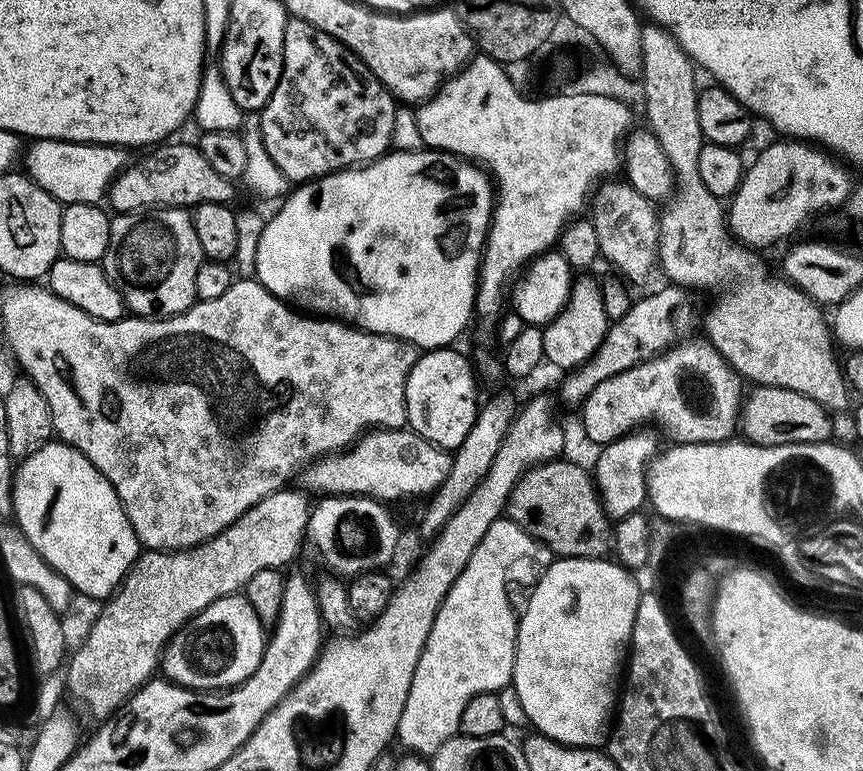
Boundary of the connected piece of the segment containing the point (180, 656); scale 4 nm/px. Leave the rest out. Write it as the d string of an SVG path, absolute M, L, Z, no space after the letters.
M242 594L223 596L174 633L164 648L162 672L183 688L223 690L237 688L258 670L264 657L266 626L254 614L254 606Z

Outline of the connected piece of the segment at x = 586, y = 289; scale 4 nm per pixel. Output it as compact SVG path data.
M580 274L573 279L572 292L568 296L568 304L549 324L543 325L544 359L561 370L571 370L591 360L598 346L604 341L608 332L609 319L604 309L601 285L595 284L588 274Z

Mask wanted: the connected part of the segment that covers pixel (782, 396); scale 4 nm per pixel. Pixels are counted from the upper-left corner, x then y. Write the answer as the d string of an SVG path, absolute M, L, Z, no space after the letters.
M756 386L751 389L753 392L747 393L746 399L742 404L742 432L744 428L743 439L750 444L761 444L762 446L782 446L783 444L823 444L831 441L832 436L832 419L833 413L829 409L823 408L818 402L814 402L814 398L806 398L806 394L798 394L798 390L786 390L785 388L766 388L763 386Z

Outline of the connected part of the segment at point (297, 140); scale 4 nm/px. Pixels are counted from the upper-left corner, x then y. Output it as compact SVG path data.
M289 19L284 35L284 65L274 94L258 113L262 142L274 165L288 182L317 180L343 168L372 163L392 148L398 101L382 82L342 42L330 38L310 22Z

